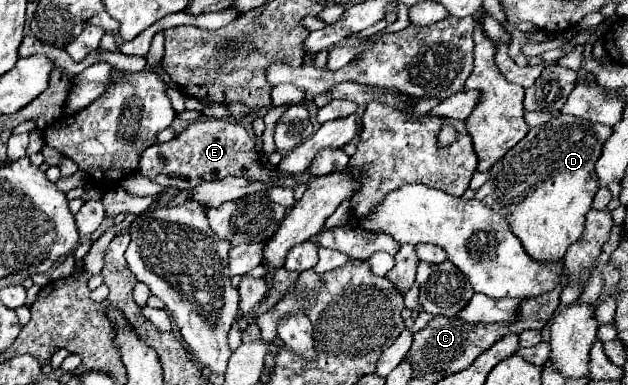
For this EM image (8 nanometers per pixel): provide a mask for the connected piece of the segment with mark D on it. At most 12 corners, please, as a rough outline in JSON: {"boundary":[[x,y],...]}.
{"boundary":[[560,114],[476,198],[532,260],[562,260],[598,192],[612,128]]}

